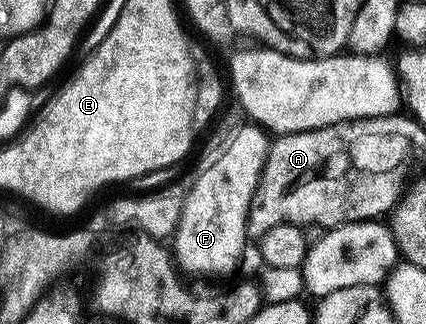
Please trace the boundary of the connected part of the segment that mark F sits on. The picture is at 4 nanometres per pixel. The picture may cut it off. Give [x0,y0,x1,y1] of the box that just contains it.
[172,121,271,275]

